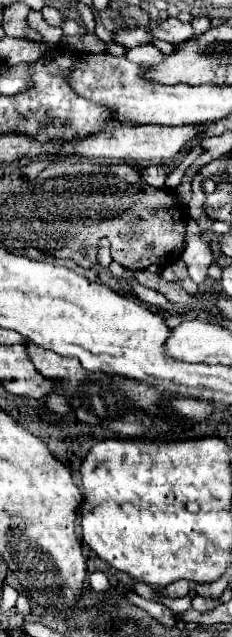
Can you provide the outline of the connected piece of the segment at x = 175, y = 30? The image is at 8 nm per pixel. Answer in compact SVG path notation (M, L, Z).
M166 18L166 20L158 20L158 28L154 30L154 34L160 38L160 40L166 40L166 42L172 42L172 44L178 44L178 42L184 42L188 38L194 38L194 30L188 22L180 22L178 18Z

